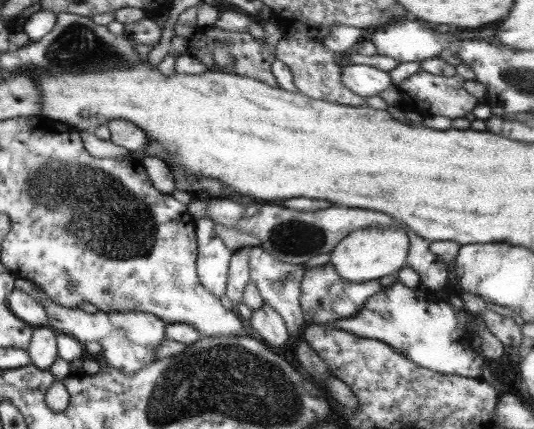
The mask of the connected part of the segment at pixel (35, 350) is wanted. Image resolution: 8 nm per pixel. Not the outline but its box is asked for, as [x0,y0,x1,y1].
[27,327,57,370]

